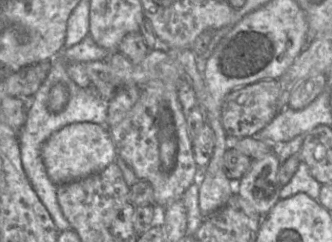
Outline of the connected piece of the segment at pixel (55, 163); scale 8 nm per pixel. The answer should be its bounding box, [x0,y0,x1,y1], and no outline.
[41,122,117,185]

